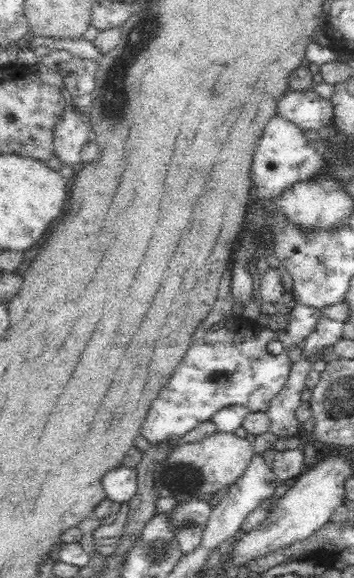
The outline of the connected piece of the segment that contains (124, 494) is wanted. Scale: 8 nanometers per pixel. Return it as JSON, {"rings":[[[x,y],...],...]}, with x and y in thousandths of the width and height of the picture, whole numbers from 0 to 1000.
{"rings":[[[328,808],[316,815],[305,815],[288,829],[297,855],[311,867],[362,867],[379,860],[387,849],[390,817],[381,808]]]}

